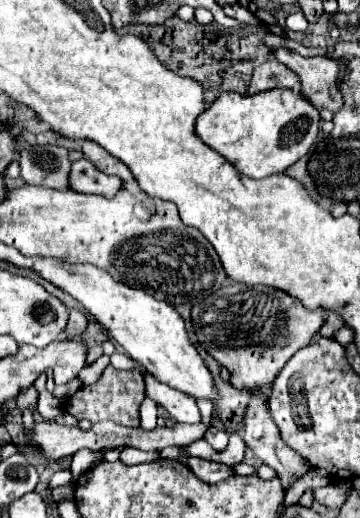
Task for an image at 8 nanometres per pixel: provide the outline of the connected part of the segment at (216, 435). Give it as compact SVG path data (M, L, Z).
M212 426L212 428L206 432L204 438L206 438L208 444L210 444L212 448L216 448L216 450L224 450L226 444L228 444L228 432L222 430L222 428L216 428L216 426Z

